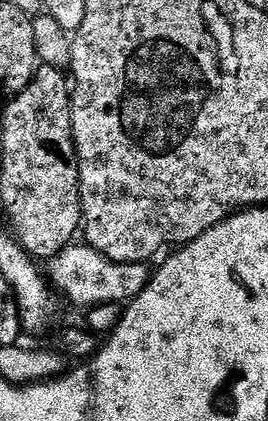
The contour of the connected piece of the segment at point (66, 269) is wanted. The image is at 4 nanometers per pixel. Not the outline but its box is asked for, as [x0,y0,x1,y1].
[45,245,151,307]

